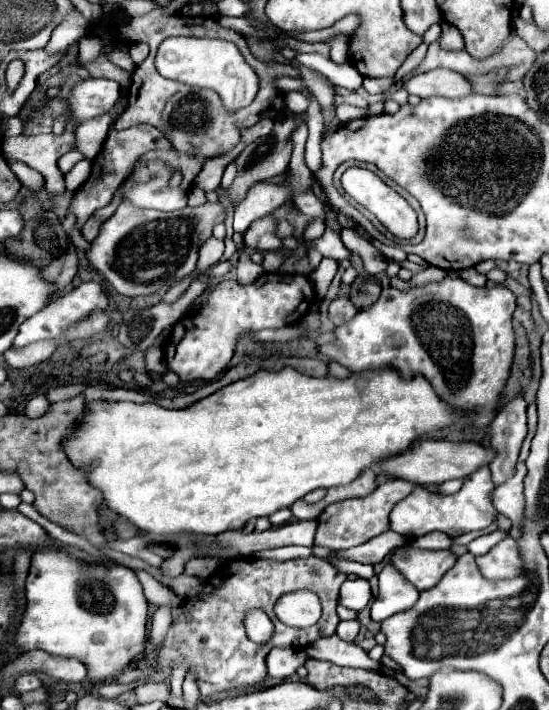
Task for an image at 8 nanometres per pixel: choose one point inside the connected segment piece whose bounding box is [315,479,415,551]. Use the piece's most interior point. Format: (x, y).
(351, 522)

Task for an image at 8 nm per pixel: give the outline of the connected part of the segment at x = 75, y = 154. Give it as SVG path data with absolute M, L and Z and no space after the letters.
M69 151L69 153L61 155L61 159L58 160L58 167L61 169L61 173L67 173L81 159L83 159L83 155L79 151Z

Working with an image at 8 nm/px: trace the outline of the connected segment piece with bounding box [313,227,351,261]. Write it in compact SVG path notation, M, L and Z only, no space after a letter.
M331 227L325 229L325 233L313 243L313 247L323 255L323 257L333 257L337 261L343 261L343 259L349 259L351 253L347 251L347 247L343 245L341 237L337 231L333 231Z

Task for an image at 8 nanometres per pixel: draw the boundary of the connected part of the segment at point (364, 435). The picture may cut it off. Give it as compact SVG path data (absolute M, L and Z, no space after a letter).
M281 369L281 371L257 371L253 377L235 381L233 385L227 385L225 389L219 389L217 393L185 407L185 409L165 409L155 403L131 403L131 401L91 401L85 405L85 411L77 419L77 429L73 433L67 433L63 437L61 447L67 455L67 459L83 471L85 479L91 487L99 489L103 493L103 501L107 507L117 513L119 517L125 517L131 525L135 525L139 531L159 537L177 537L183 533L197 533L197 535L219 535L223 531L235 531L241 529L249 519L257 517L269 517L281 509L291 507L297 499L305 497L313 489L329 489L337 485L351 483L365 467L375 465L379 459L389 457L393 453L405 451L411 441L421 437L423 433L443 429L457 421L457 413L453 407L445 405L435 393L429 381L425 377L413 377L413 379L401 379L399 373L393 373L393 369L379 369L369 373L353 373L347 379L335 379L335 377L321 377L313 379L303 373L297 373L295 369Z

